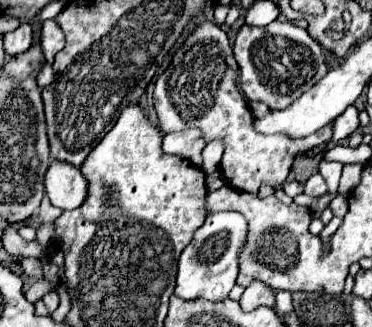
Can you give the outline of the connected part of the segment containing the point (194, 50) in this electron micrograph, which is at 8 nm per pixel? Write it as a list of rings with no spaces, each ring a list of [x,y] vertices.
[[[210,21],[200,23],[184,41],[184,45],[174,53],[170,67],[156,81],[154,111],[158,115],[160,129],[166,135],[196,127],[202,131],[206,143],[220,139],[224,143],[224,155],[218,169],[222,171],[224,181],[234,189],[258,193],[260,185],[264,183],[278,189],[286,181],[298,153],[306,153],[308,149],[330,141],[332,125],[326,125],[322,131],[296,141],[280,133],[258,133],[254,129],[254,115],[238,91],[236,79],[238,65],[226,33]]]

